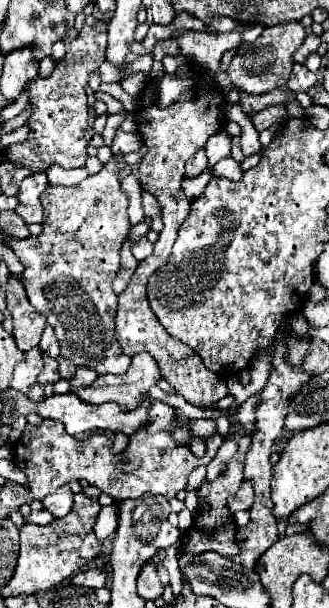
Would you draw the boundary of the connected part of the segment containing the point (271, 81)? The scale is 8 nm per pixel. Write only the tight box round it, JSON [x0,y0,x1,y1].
[226,22,305,94]

